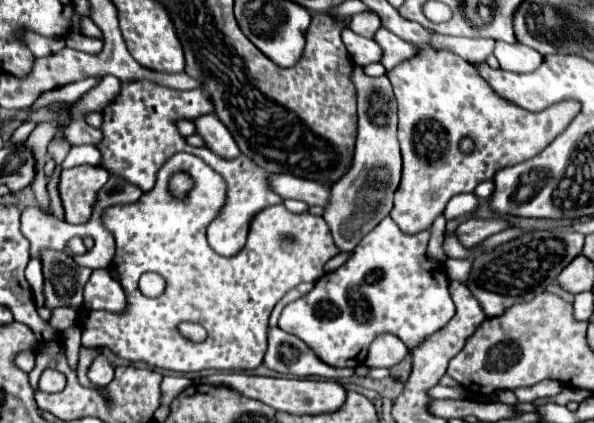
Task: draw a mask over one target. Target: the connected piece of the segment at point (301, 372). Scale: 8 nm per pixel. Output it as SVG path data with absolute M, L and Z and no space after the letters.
M271 328L267 334L267 354L265 354L265 364L281 374L291 374L291 376L321 376L321 378L349 378L353 376L351 368L331 368L325 362L321 362L313 350L295 338L293 334L283 332L281 328Z

